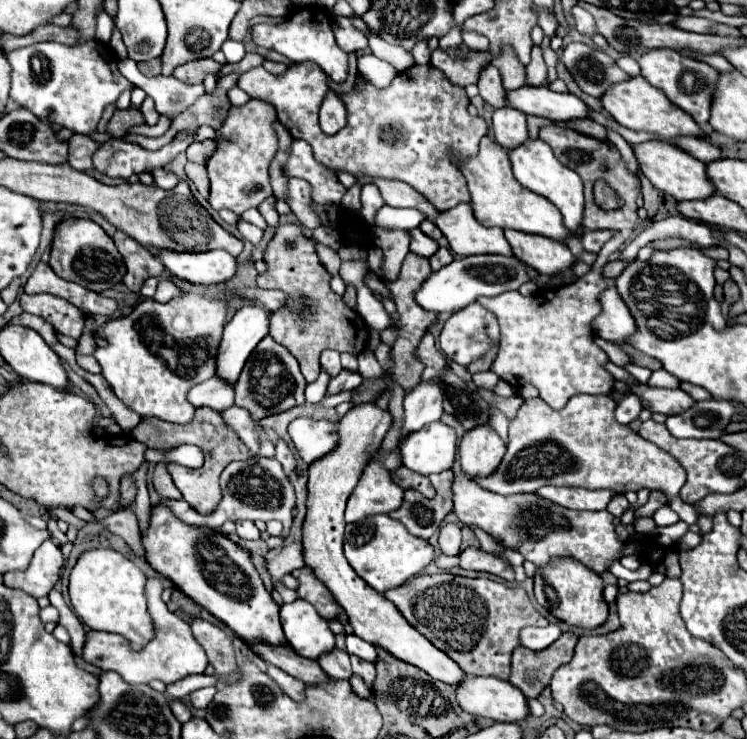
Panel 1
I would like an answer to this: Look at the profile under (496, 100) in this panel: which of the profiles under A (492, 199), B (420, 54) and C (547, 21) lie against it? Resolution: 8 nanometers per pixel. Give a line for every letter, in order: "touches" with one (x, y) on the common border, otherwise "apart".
A: apart
B: apart
C: apart

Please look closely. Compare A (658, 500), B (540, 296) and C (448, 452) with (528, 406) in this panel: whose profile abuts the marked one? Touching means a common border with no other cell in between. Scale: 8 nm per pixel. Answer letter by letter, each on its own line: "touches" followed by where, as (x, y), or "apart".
A: touches (661, 492)
B: touches (569, 399)
C: apart

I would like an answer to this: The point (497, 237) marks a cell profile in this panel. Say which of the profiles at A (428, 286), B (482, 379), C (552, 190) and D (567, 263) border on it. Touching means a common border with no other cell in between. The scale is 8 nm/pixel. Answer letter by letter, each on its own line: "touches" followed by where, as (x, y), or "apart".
A: touches (485, 254)
B: apart
C: apart
D: touches (509, 243)

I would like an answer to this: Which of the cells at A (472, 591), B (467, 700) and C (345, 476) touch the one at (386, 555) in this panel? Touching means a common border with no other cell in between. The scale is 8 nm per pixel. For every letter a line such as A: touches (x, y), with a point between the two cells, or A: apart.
A: touches (400, 586)
B: apart
C: touches (353, 568)

